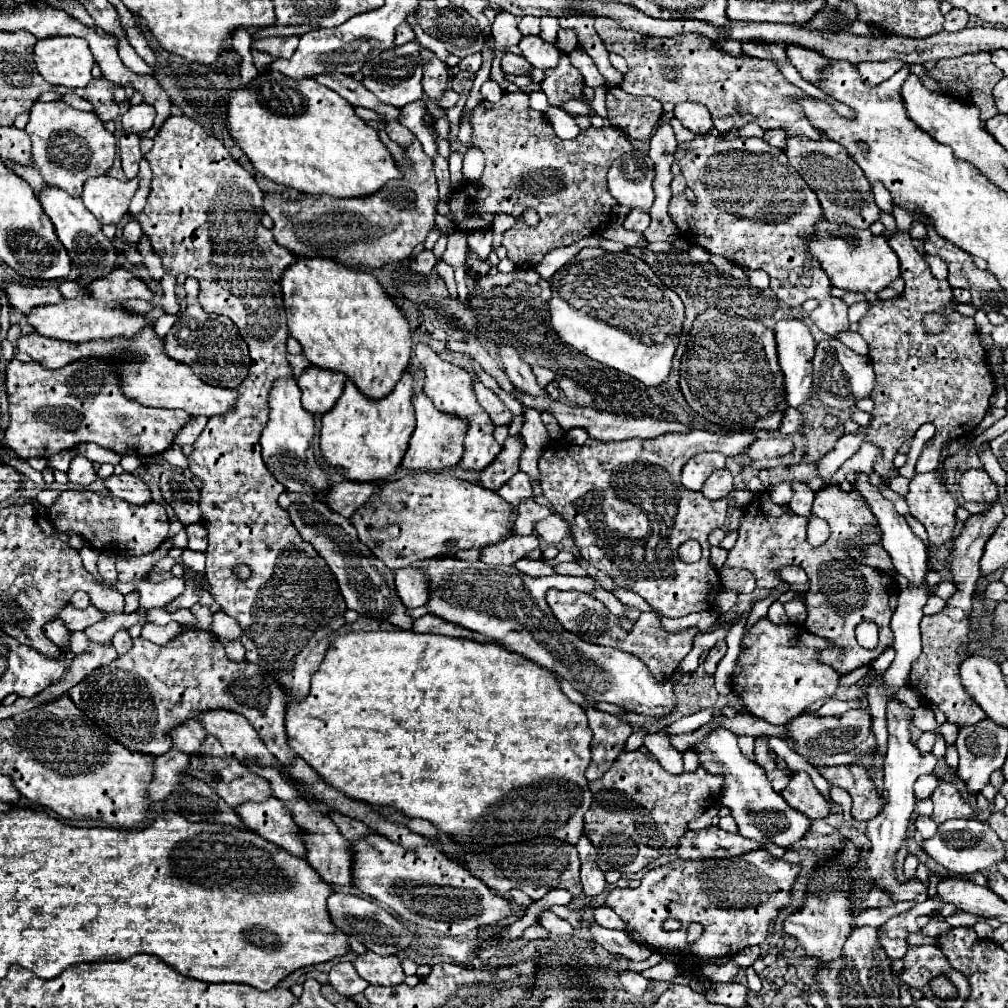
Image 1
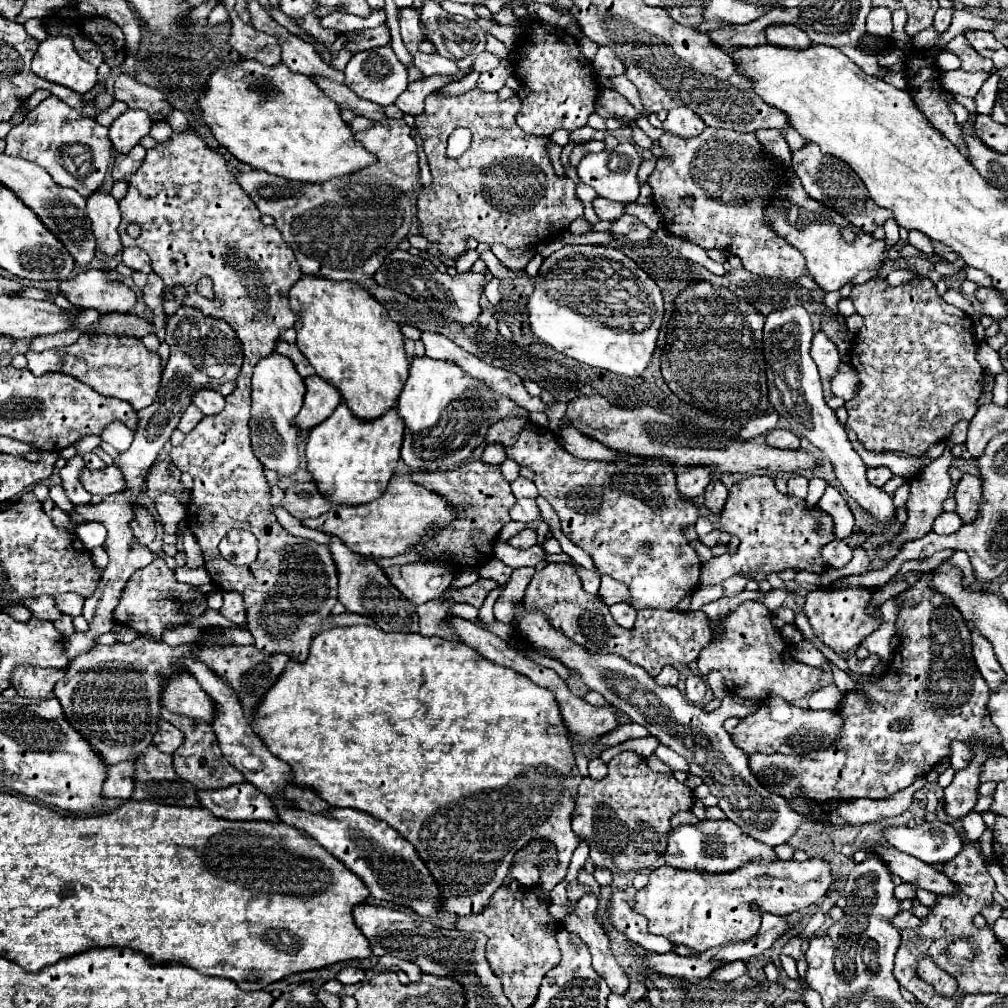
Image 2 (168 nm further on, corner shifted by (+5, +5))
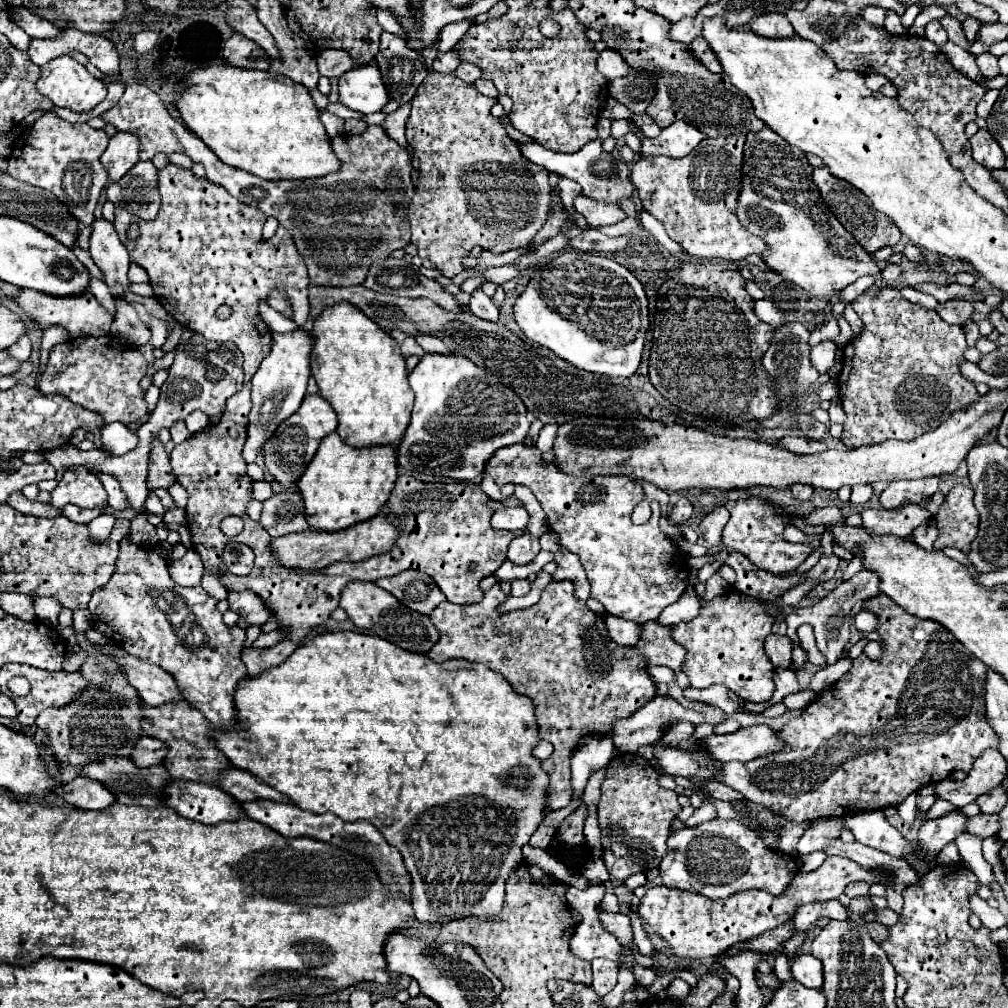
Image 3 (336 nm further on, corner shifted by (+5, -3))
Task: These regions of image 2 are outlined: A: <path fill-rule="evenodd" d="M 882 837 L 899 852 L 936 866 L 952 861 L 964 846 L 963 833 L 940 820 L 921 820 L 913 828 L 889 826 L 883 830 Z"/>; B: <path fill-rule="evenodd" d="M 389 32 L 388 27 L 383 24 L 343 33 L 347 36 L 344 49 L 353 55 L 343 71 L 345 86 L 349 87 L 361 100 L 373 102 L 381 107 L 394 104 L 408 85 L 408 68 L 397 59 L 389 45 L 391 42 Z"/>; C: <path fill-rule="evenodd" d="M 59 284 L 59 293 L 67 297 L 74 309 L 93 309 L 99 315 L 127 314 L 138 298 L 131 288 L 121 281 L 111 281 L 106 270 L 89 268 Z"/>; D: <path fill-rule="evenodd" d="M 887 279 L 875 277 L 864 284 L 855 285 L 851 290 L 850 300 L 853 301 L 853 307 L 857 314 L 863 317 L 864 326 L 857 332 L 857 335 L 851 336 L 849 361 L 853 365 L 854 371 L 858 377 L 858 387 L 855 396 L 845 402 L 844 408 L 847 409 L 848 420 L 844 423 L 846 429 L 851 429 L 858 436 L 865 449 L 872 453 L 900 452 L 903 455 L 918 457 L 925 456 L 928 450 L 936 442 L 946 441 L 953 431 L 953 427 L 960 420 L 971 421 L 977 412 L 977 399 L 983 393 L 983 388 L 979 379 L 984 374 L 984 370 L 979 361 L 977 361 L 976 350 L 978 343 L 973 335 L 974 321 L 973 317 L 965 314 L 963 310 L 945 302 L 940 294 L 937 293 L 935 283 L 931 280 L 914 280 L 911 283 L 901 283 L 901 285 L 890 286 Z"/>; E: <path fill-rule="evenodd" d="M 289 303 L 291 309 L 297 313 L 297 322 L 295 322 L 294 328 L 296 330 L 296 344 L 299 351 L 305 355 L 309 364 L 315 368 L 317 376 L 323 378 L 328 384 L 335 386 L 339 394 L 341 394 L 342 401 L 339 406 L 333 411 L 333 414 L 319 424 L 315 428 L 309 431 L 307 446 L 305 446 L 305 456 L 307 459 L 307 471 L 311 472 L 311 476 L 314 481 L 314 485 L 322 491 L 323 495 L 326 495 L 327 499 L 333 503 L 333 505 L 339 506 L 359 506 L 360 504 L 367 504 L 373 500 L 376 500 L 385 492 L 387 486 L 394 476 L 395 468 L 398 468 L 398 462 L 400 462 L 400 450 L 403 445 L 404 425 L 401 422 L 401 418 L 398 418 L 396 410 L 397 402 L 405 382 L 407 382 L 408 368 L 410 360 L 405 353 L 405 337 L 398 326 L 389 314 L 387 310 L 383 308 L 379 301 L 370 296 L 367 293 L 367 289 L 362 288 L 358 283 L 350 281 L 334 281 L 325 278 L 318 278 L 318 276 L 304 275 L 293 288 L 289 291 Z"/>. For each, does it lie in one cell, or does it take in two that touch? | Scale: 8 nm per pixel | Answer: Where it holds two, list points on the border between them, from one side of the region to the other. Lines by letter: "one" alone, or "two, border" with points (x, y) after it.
A: one
B: two, border (388, 45), (364, 49), (352, 54)
C: one
D: one
E: two, border (342, 401), (355, 416), (364, 421), (370, 421), (379, 417), (391, 407), (395, 408)

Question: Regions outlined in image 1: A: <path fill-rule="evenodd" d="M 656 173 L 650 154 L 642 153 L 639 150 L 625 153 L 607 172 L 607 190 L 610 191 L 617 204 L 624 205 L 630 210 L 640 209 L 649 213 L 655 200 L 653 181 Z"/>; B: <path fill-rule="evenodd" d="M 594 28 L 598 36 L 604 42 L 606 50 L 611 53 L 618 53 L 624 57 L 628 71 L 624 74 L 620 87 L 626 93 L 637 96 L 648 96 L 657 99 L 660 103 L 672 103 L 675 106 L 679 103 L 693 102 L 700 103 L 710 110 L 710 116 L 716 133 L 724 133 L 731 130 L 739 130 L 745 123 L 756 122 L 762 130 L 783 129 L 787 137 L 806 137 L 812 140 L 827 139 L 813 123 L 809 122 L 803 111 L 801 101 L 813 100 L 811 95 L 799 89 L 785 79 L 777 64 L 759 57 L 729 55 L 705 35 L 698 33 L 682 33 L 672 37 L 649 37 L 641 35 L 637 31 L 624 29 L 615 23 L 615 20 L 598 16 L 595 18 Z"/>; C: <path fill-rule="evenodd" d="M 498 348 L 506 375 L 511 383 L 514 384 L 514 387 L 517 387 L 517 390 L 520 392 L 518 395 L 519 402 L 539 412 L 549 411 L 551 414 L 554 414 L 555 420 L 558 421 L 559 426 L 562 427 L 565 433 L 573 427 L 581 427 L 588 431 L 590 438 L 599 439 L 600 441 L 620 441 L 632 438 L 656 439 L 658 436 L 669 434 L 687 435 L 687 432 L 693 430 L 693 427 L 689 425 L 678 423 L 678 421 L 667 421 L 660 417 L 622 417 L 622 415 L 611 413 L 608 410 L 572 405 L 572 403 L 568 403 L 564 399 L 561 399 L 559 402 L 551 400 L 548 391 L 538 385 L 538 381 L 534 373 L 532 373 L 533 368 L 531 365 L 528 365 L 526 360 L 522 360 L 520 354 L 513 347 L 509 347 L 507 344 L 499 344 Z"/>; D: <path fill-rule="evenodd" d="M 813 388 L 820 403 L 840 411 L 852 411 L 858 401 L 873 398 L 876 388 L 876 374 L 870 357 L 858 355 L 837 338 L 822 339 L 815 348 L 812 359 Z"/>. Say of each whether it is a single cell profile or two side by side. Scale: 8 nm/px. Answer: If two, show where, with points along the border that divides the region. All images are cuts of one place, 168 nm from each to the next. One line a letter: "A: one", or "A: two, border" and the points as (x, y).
A: one
B: one
C: two, border (520, 393), (535, 396), (549, 398)
D: one

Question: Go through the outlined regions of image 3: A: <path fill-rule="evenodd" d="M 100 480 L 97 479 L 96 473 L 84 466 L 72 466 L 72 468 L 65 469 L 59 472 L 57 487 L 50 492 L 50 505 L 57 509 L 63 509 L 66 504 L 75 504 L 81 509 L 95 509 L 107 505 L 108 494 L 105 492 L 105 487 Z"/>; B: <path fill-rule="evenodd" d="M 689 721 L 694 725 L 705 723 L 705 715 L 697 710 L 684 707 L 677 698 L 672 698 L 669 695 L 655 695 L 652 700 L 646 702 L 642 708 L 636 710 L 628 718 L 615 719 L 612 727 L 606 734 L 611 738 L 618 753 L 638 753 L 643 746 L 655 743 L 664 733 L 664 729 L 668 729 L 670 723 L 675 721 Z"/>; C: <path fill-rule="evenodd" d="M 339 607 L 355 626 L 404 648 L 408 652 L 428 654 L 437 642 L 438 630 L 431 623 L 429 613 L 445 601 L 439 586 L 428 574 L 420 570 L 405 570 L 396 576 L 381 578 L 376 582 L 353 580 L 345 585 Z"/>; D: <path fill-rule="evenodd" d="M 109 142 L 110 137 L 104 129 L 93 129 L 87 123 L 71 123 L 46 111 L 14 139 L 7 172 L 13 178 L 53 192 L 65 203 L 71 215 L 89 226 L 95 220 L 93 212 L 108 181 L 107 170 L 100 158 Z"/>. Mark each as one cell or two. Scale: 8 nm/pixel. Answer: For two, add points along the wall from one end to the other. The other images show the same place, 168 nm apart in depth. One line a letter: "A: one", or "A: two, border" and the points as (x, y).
A: one
B: one
C: two, border (376, 582), (377, 585), (392, 593), (411, 610), (427, 615)
D: one

